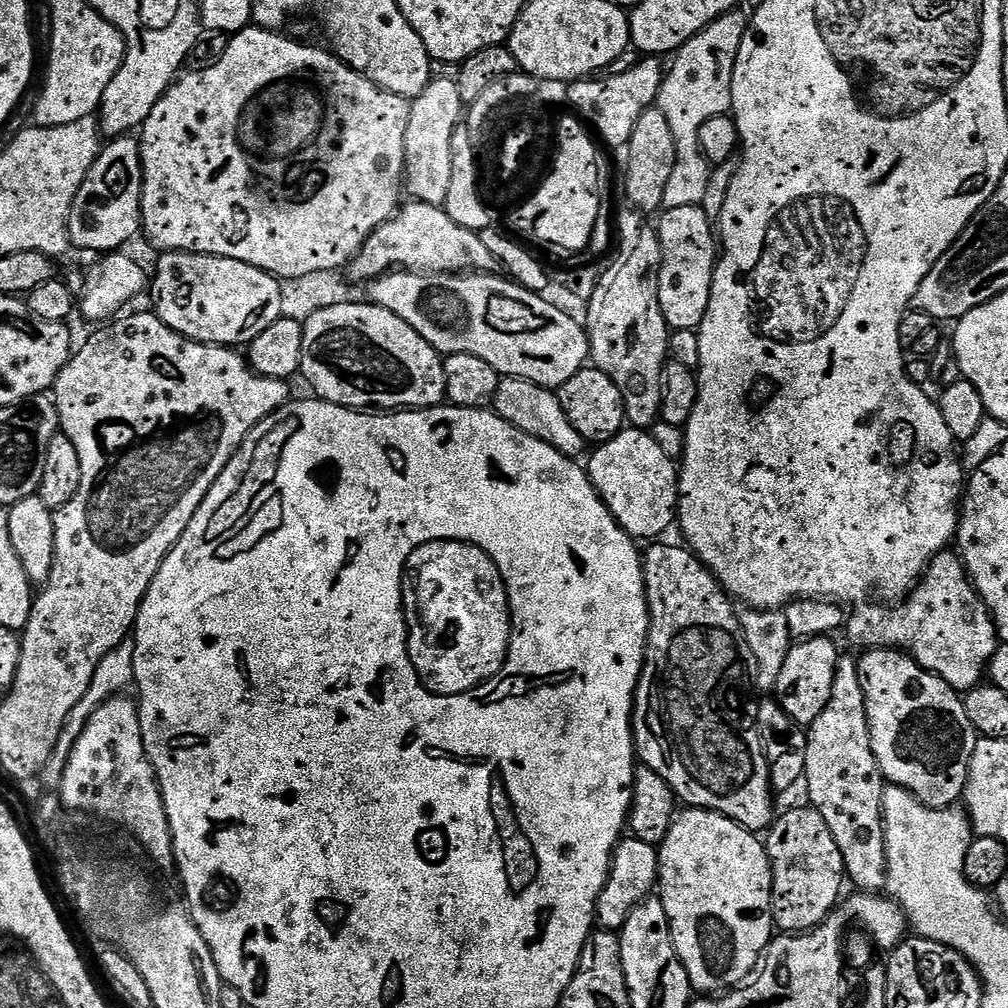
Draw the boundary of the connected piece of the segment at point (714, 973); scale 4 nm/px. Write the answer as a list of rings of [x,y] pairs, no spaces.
[[[691,806],[685,807],[683,811],[677,815],[673,820],[670,830],[666,834],[666,838],[659,844],[658,851],[660,853],[660,879],[658,881],[658,895],[660,900],[666,906],[666,918],[670,922],[670,930],[672,931],[672,945],[676,948],[678,958],[682,962],[682,966],[686,970],[686,974],[690,978],[693,989],[700,994],[723,994],[737,986],[743,985],[745,981],[749,979],[757,971],[758,965],[761,963],[762,957],[765,952],[768,951],[768,945],[772,943],[774,939],[774,925],[772,922],[772,864],[768,861],[768,850],[765,841],[761,839],[755,832],[750,832],[748,829],[743,828],[738,822],[734,822],[730,818],[726,818],[722,814],[717,812],[711,812],[709,808],[694,808]]]

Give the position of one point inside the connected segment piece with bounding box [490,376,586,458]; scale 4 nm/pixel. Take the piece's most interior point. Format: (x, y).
(535, 410)

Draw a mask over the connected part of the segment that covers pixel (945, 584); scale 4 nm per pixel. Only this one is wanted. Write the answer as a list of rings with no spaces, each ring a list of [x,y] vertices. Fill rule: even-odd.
[[[945,550],[943,552],[937,552],[934,559],[928,563],[927,568],[924,570],[924,575],[920,577],[915,588],[911,593],[899,601],[900,604],[897,608],[887,608],[887,603],[876,602],[880,604],[868,604],[872,602],[860,602],[855,605],[856,608],[853,612],[849,611],[846,616],[846,633],[848,632],[848,640],[852,644],[857,644],[860,650],[871,650],[873,648],[894,648],[912,657],[916,663],[922,665],[927,672],[933,672],[934,675],[942,677],[945,682],[951,687],[956,689],[957,692],[965,694],[971,691],[976,685],[979,685],[981,681],[985,679],[988,671],[988,664],[992,660],[992,656],[998,647],[998,629],[996,627],[996,621],[993,620],[991,612],[988,611],[987,606],[984,604],[984,600],[980,597],[980,593],[977,592],[975,584],[972,583],[972,578],[968,574],[968,569],[964,567],[963,560],[955,551]]]

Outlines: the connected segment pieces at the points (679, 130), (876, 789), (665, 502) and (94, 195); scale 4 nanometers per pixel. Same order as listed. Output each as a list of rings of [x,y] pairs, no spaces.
[[[740,10],[722,14],[710,26],[690,38],[690,42],[682,45],[680,51],[675,53],[673,60],[676,61],[672,68],[670,64],[667,69],[664,84],[660,88],[658,106],[662,114],[666,114],[666,122],[670,122],[670,130],[674,134],[676,161],[670,182],[666,182],[665,209],[703,205],[706,186],[710,186],[710,165],[700,145],[700,131],[706,122],[710,122],[710,118],[723,116],[732,107],[734,62],[738,58],[748,21],[749,17],[743,16]]]
[[[841,655],[834,670],[834,690],[830,690],[830,702],[826,710],[814,718],[807,729],[808,745],[806,746],[806,770],[803,783],[808,784],[807,803],[826,818],[838,850],[842,850],[844,871],[847,879],[865,892],[879,893],[888,883],[888,859],[886,858],[886,838],[884,837],[884,790],[886,781],[876,761],[872,749],[872,739],[868,729],[866,698],[862,694],[862,678],[858,678],[858,660],[854,655]]]
[[[625,427],[623,432],[599,445],[592,457],[587,457],[586,471],[596,487],[597,494],[610,514],[640,542],[652,542],[678,520],[680,478],[678,464],[658,442],[651,431]]]
[[[122,135],[109,139],[101,147],[94,166],[90,166],[90,174],[86,174],[86,182],[78,190],[68,215],[68,237],[78,249],[106,254],[123,248],[127,240],[132,240],[141,231],[140,222],[140,195],[144,185],[144,171],[140,161],[140,141],[135,135]]]

